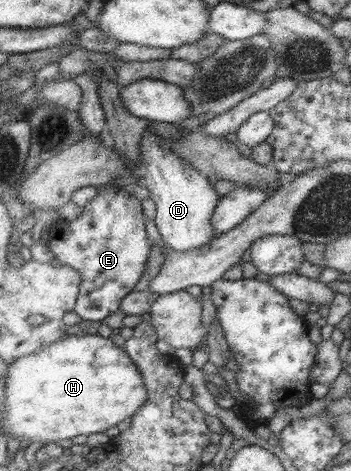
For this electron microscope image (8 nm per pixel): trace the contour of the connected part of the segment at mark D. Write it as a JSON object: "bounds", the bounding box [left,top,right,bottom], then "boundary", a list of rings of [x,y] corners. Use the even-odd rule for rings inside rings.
{"bounds":[140,131,220,251],"boundary":[[[148,131],[144,134],[144,139],[140,141],[141,160],[144,162],[142,177],[146,180],[146,186],[150,191],[150,197],[154,200],[156,209],[155,225],[160,231],[160,237],[164,240],[164,245],[176,251],[192,251],[204,247],[216,238],[216,232],[212,226],[212,215],[218,206],[220,196],[213,185],[213,179],[207,177],[200,171],[192,168],[192,163],[180,158],[176,151],[168,149],[162,145],[162,137],[158,133]]]}

